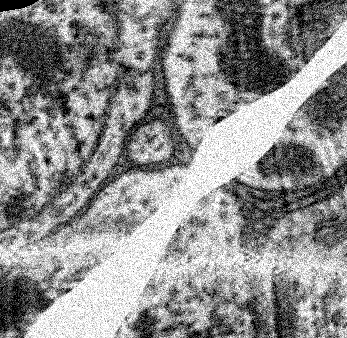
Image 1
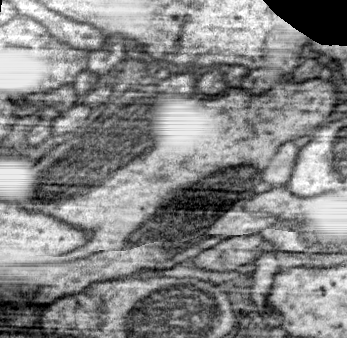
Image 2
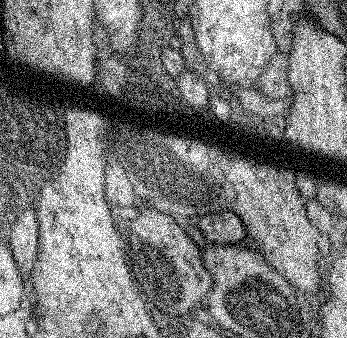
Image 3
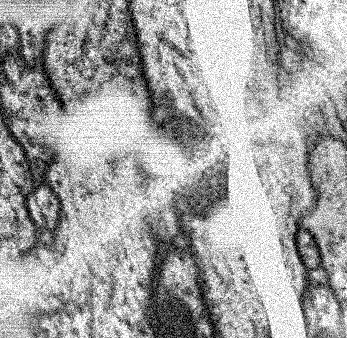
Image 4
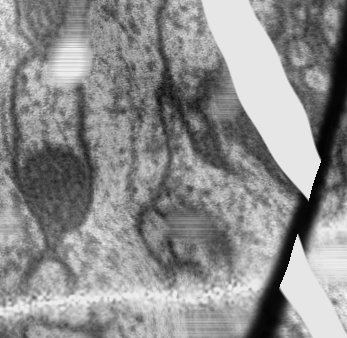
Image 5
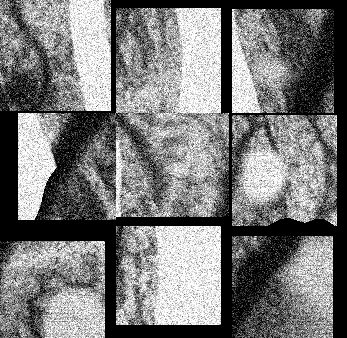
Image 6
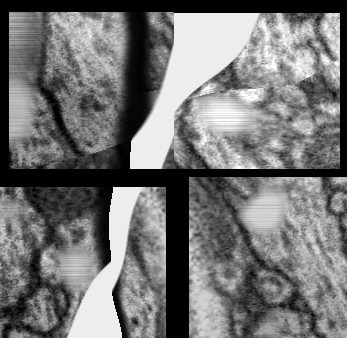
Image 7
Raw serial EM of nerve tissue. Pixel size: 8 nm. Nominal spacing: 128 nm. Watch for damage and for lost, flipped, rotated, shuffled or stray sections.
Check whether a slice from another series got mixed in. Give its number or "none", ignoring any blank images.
1

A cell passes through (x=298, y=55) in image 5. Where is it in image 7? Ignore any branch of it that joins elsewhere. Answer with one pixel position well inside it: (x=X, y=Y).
(x=162, y=54)

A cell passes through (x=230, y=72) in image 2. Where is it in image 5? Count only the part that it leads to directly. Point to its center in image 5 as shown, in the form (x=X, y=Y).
(x=329, y=204)

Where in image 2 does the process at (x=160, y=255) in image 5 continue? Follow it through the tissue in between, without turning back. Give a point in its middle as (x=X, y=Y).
(x=225, y=256)

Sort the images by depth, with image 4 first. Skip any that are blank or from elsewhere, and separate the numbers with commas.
4, 6, 7, 5, 3, 2

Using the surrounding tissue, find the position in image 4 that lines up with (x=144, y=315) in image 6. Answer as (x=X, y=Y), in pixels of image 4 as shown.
(x=101, y=54)

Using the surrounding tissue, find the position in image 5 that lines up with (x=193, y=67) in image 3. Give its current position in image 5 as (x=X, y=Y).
(x=318, y=47)

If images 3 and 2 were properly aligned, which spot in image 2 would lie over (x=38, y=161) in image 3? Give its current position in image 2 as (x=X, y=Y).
(x=221, y=322)

